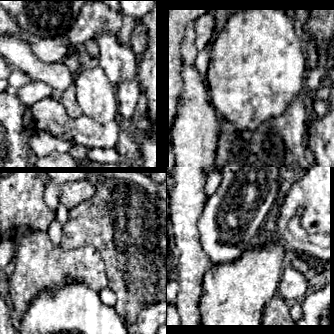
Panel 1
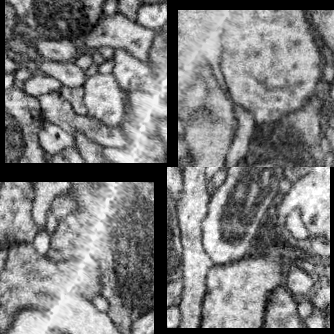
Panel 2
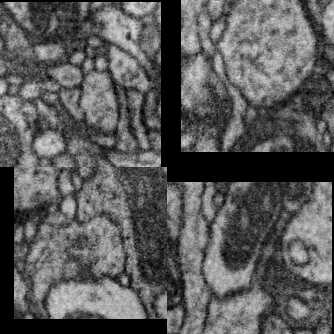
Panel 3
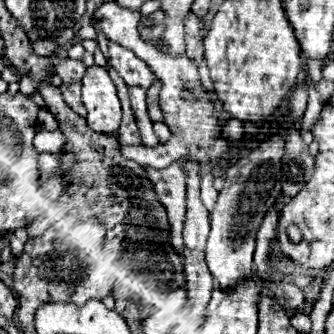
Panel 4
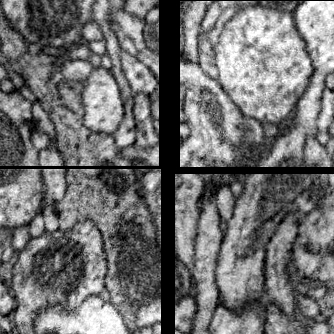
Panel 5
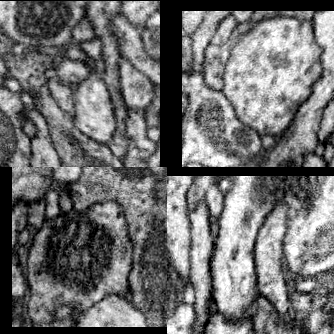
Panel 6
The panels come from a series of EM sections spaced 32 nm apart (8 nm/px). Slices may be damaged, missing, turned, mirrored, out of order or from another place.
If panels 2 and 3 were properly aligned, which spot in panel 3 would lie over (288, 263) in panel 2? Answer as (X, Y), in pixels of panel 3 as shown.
(286, 290)

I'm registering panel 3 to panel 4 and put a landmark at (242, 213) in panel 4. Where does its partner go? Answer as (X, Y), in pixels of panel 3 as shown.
(244, 229)

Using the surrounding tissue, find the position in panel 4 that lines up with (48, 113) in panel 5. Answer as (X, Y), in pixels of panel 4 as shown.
(52, 114)

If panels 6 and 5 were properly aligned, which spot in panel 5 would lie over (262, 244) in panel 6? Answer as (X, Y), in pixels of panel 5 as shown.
(271, 249)

